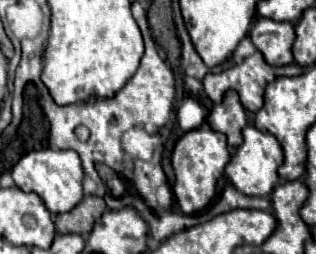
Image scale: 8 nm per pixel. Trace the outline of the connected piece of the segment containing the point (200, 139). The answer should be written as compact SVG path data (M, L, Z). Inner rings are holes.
M201 126L197 130L191 130L183 134L173 150L173 168L175 168L175 186L173 196L177 202L177 208L183 214L195 214L205 210L217 196L217 180L223 176L225 166L229 164L229 148L227 148L227 136L221 132L211 130L209 126Z

